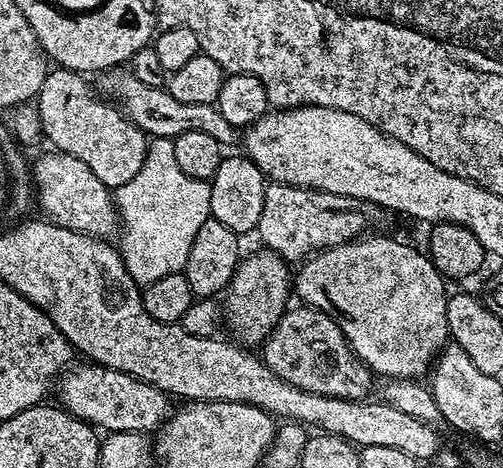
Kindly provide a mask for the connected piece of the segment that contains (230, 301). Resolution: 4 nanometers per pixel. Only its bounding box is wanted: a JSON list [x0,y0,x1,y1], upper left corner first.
[224,252,292,347]

